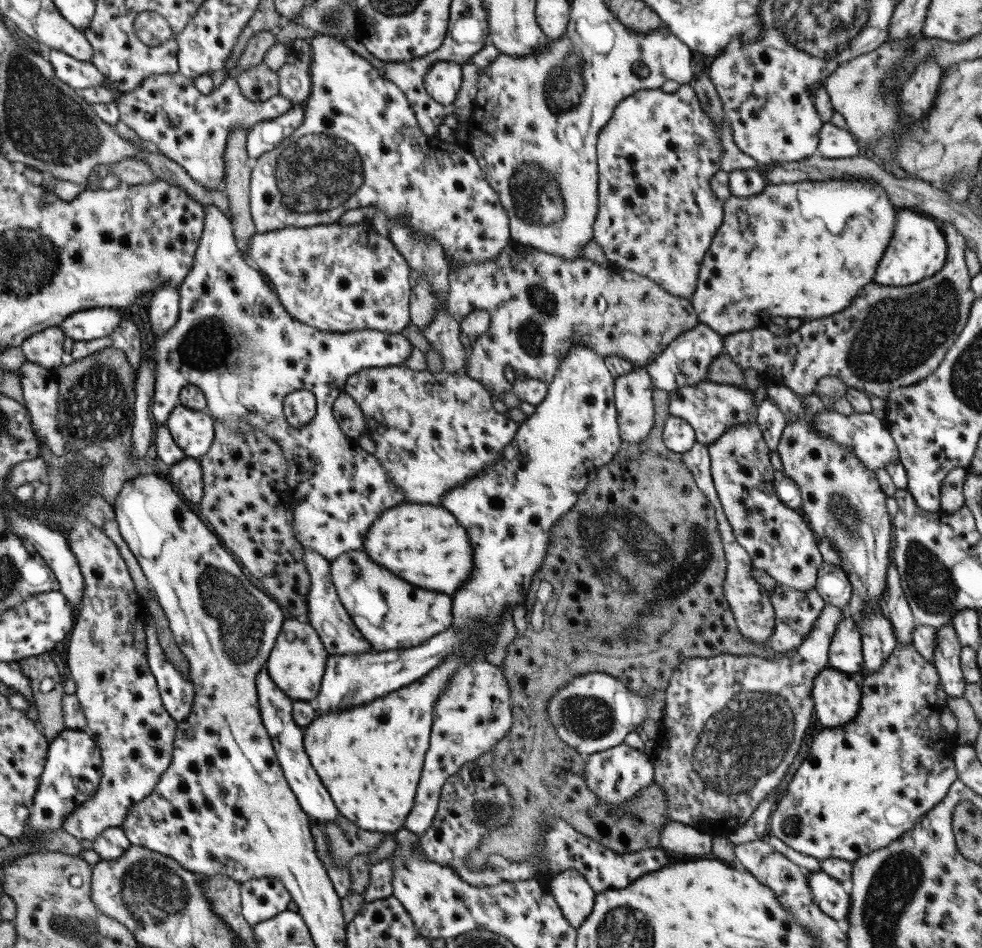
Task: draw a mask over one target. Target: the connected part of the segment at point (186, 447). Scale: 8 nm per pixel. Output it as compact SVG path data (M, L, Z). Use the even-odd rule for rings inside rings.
M177 405L171 410L166 425L184 456L196 460L207 452L214 437L212 418L206 410L197 411Z

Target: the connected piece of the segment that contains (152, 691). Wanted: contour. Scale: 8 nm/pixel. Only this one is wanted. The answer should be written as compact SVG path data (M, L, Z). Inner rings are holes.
M85 517L73 519L73 525L65 537L83 576L81 609L75 613L75 624L64 650L65 664L71 680L75 683L74 695L86 720L85 731L93 738L101 754L101 778L93 796L75 805L73 812L65 816L61 830L79 840L95 841L105 828L120 827L125 820L127 808L133 802L141 802L154 790L159 776L171 762L173 738L177 728L176 722L163 708L156 680L147 664L143 627L144 620L149 615L148 611L143 599L135 591L135 585L115 543Z

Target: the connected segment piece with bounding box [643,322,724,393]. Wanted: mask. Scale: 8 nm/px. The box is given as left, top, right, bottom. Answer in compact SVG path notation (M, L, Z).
M698 322L693 328L671 340L650 364L643 366L643 370L646 370L655 389L667 391L667 393L671 393L674 389L704 383L707 381L711 362L718 355L724 354L721 338L722 335Z

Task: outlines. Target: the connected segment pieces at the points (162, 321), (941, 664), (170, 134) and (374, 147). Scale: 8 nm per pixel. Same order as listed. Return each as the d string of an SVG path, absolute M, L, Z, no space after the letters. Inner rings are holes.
M161 285L152 292L147 311L153 338L161 338L178 317L179 293L173 285Z
M945 624L936 630L935 648L933 648L933 662L938 676L939 683L945 694L959 698L962 696L965 688L965 679L963 678L960 664L959 653L960 644L957 642L954 629L951 624Z
M175 74L147 76L144 82L131 92L119 94L114 101L119 117L139 138L155 143L161 155L176 162L191 179L209 187L224 190L225 162L223 152L227 135L233 127L251 127L263 119L285 114L293 101L276 94L265 102L251 102L239 92L234 78L223 82L209 94L201 94L189 78Z
M316 35L309 40L311 47L310 79L311 88L309 96L304 102L305 115L303 121L297 125L293 132L283 138L270 152L265 152L252 161L249 185L249 212L252 218L256 234L265 234L271 230L279 230L293 226L295 228L312 227L315 225L331 224L337 221L337 218L346 210L354 208L373 206L375 210L383 210L389 221L399 219L405 225L409 223L409 229L415 231L415 237L431 237L443 247L443 256L453 267L461 267L469 263L477 263L491 259L505 248L505 245L512 244L509 234L509 218L499 202L499 196L489 188L485 182L485 176L481 172L475 158L469 153L463 145L439 140L436 135L425 136L415 119L414 112L411 110L405 95L395 86L385 79L381 72L373 67L367 60L363 59L353 50L349 49L342 40L337 41L333 37L325 35Z

